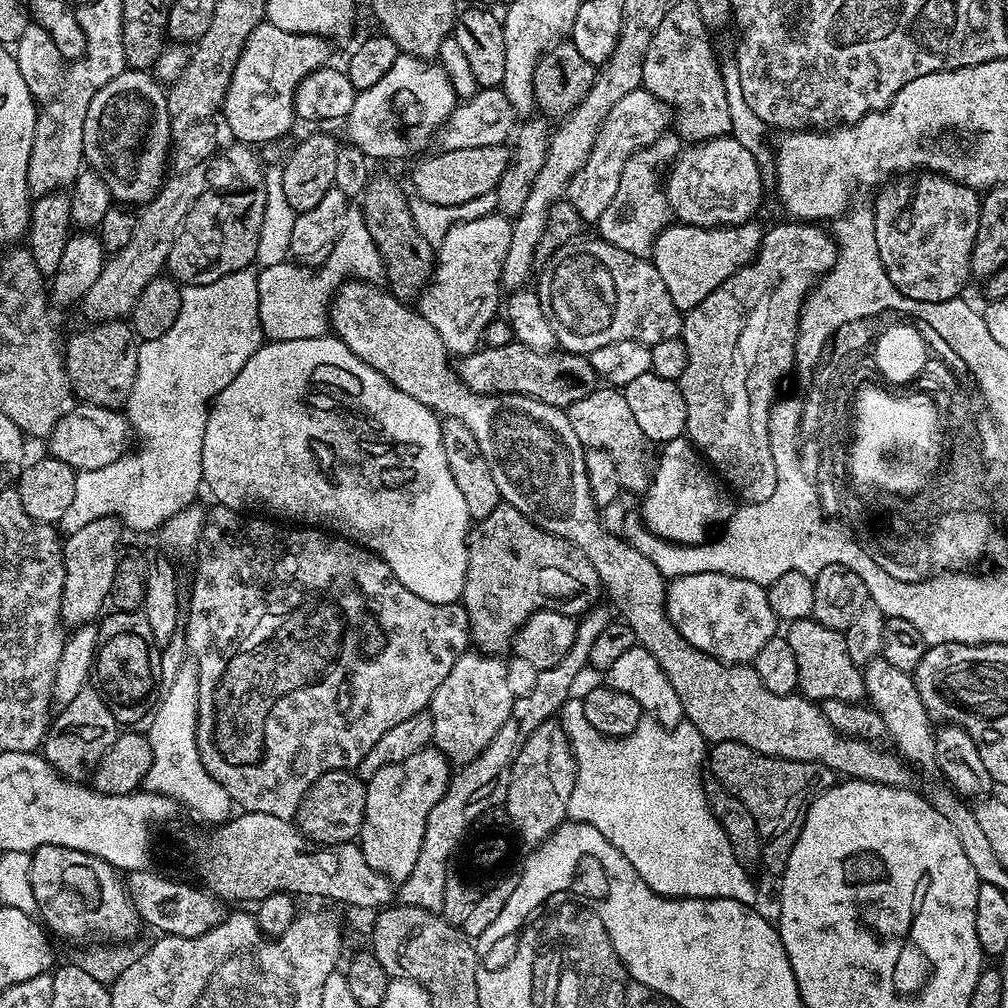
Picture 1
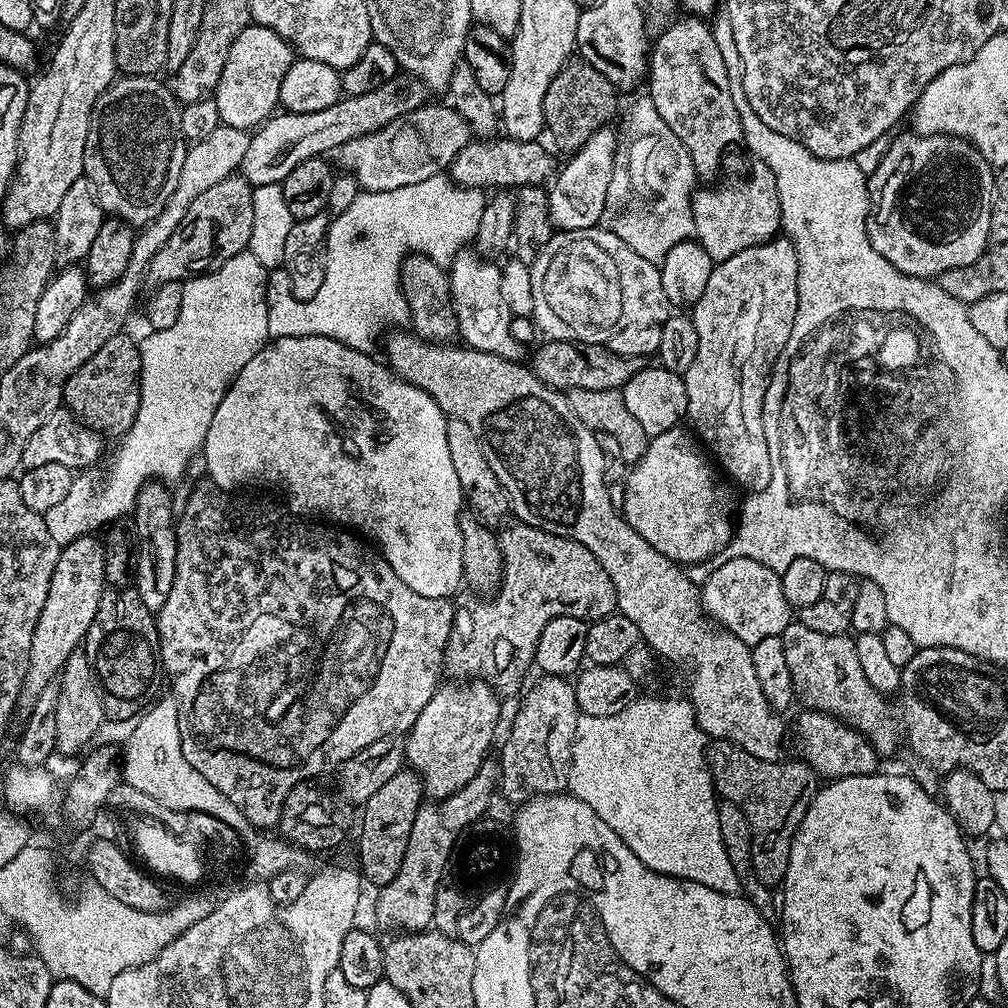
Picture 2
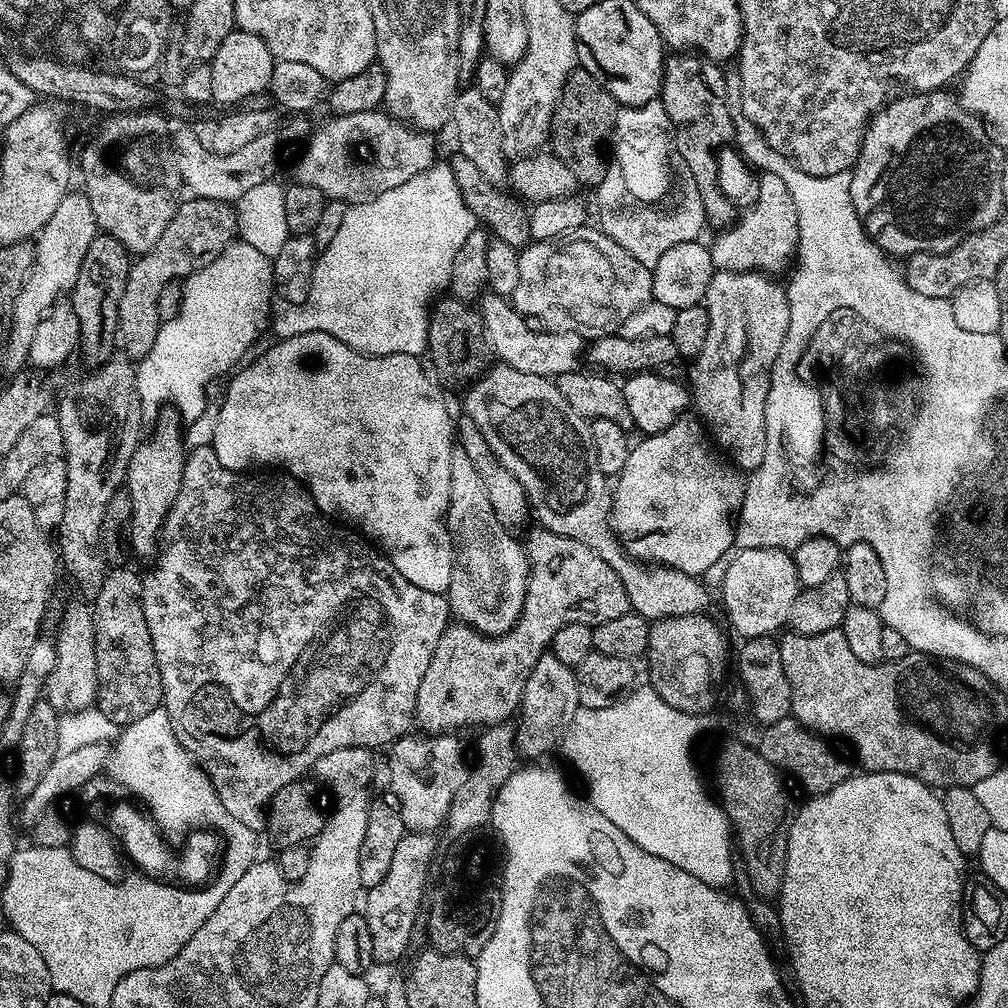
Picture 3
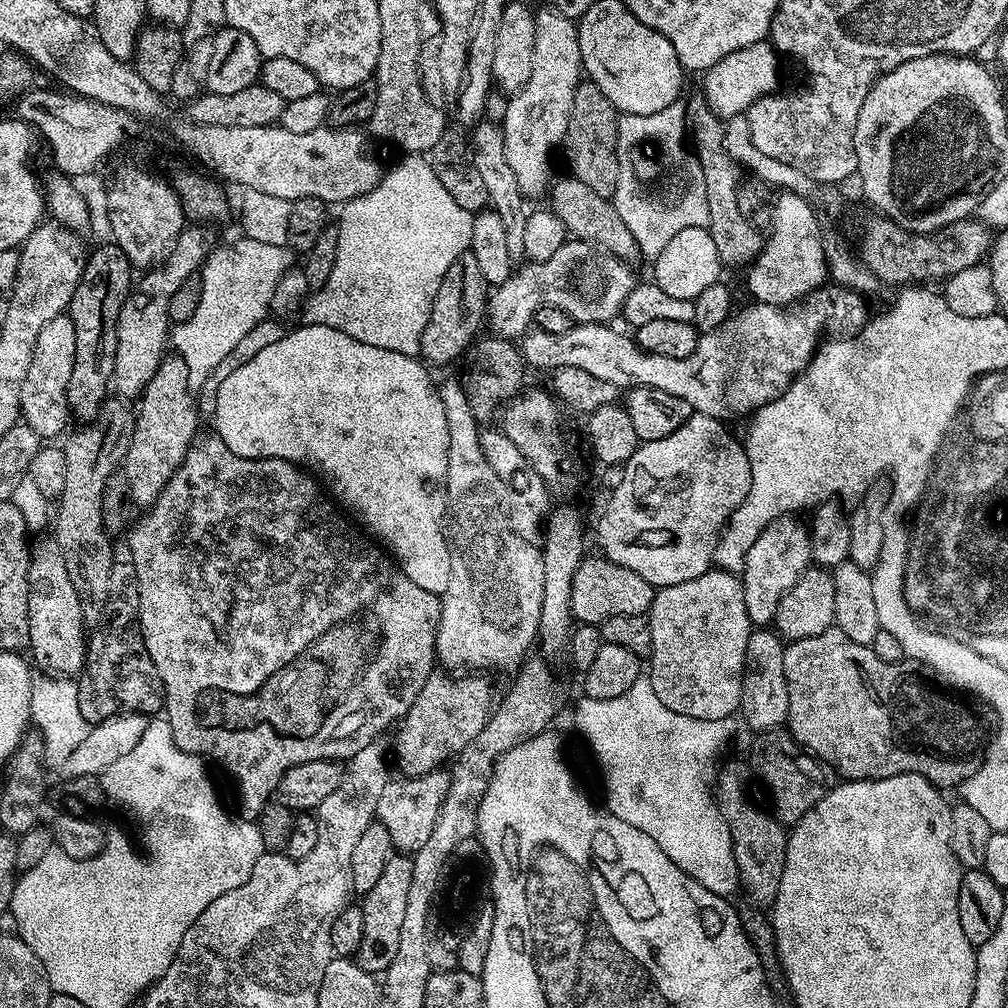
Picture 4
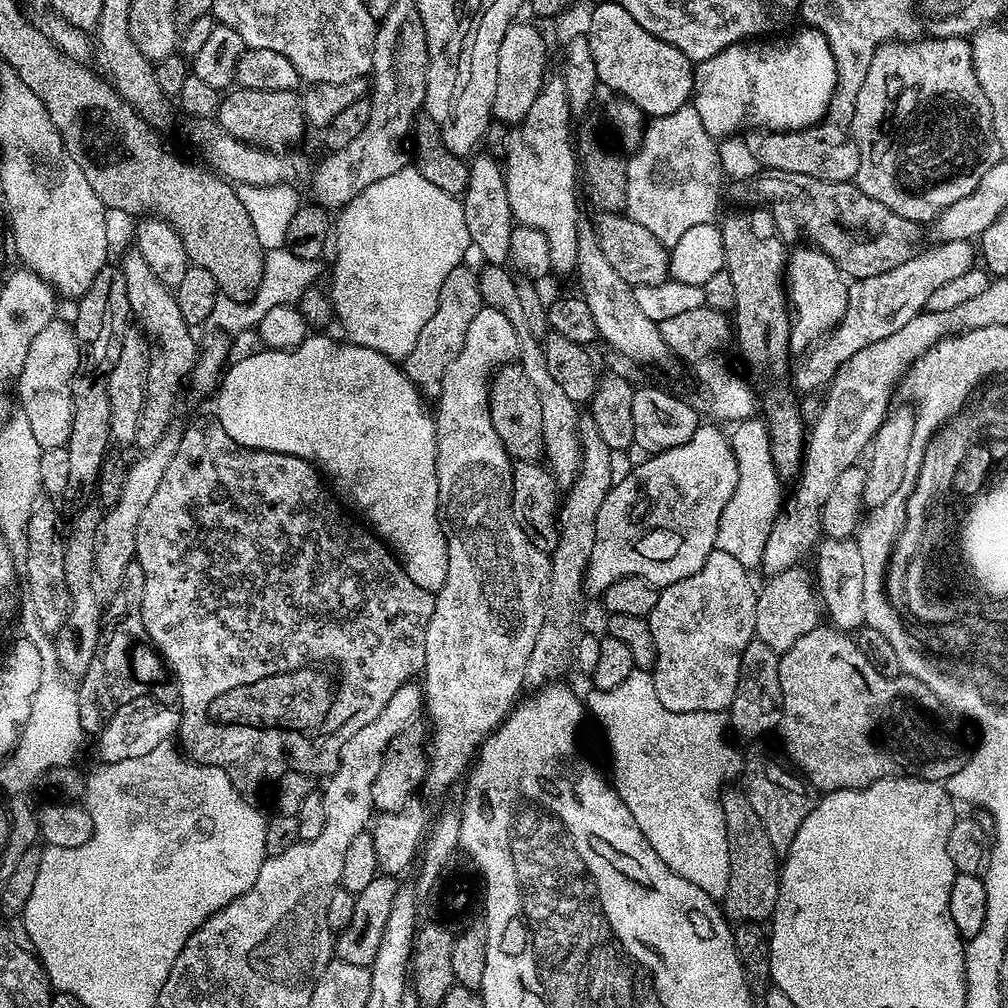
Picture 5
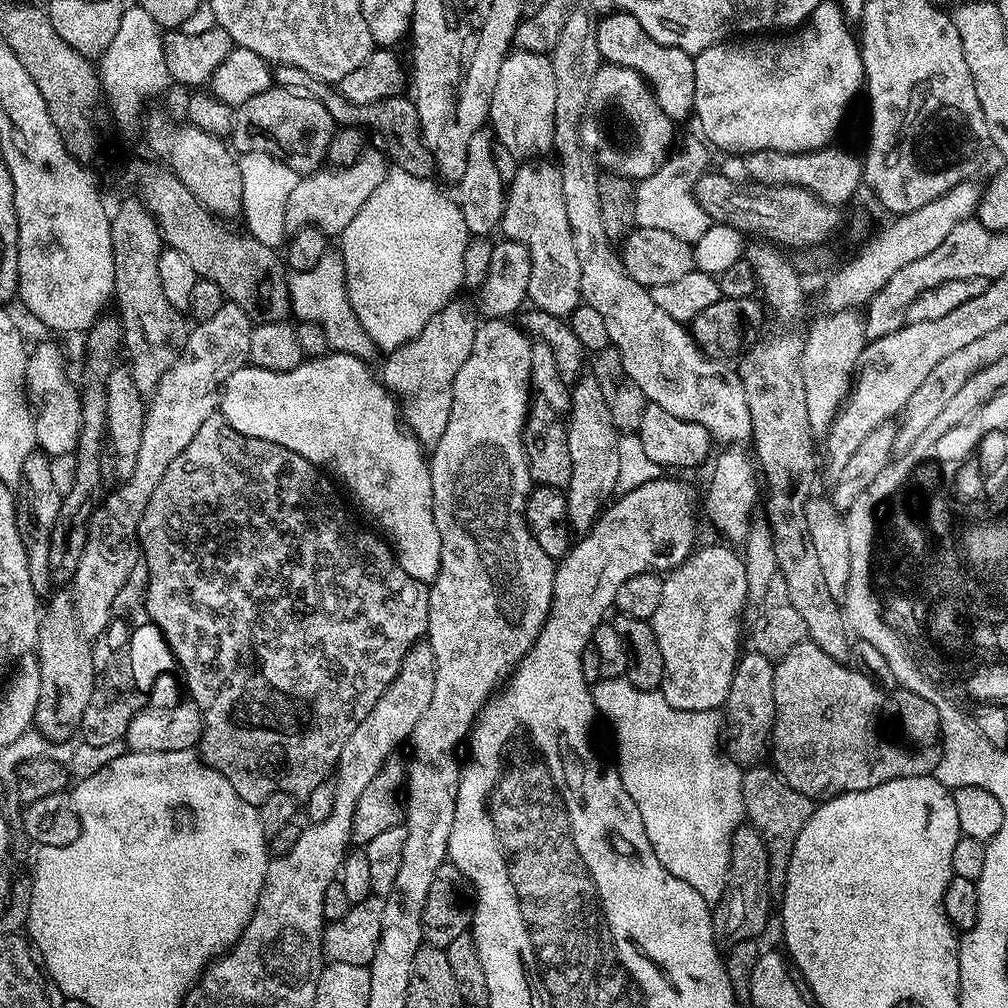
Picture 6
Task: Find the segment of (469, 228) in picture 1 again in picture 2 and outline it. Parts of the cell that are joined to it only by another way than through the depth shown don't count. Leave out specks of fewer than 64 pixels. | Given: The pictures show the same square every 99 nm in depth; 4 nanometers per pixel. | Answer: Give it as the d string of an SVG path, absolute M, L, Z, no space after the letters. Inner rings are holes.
M465 250L452 259L450 265L450 294L452 313L456 315L458 336L467 347L501 356L507 360L523 361L525 345L510 334L512 311L500 301L500 268L475 250Z

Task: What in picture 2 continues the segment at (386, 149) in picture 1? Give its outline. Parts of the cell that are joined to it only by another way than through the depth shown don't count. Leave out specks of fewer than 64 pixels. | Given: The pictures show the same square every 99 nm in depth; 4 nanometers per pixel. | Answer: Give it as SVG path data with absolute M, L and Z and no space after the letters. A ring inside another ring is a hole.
M397 74L393 80L378 86L378 90L370 94L344 96L334 102L334 106L326 106L326 110L314 110L314 114L281 111L269 116L251 133L250 146L246 146L246 154L242 158L239 171L255 187L283 185L294 166L302 166L302 162L310 158L328 154L324 152L335 153L346 142L362 134L377 132L379 128L385 128L407 112L424 107L425 103L424 85L407 74Z

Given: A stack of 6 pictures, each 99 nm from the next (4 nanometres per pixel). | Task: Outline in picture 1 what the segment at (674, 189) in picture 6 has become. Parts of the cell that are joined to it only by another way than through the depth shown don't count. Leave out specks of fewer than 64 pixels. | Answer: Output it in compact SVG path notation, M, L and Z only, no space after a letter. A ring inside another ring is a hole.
M665 134L659 136L653 144L637 150L628 159L622 170L622 182L618 182L618 194L614 194L614 202L606 206L606 214L602 214L598 221L599 239L629 254L647 257L651 253L652 243L673 219L672 208L662 191L662 177L681 151L679 135Z

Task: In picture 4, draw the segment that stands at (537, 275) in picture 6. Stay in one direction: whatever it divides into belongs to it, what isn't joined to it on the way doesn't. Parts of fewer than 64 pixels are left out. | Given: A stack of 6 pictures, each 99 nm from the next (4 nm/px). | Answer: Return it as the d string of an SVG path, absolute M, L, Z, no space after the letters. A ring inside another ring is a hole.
M551 10L543 11L535 13L534 63L530 65L530 78L526 78L522 90L509 99L502 123L506 159L518 178L522 194L531 198L538 198L543 192L545 195L553 183L552 151L563 145L574 90L582 82L577 21L562 18L562 14Z

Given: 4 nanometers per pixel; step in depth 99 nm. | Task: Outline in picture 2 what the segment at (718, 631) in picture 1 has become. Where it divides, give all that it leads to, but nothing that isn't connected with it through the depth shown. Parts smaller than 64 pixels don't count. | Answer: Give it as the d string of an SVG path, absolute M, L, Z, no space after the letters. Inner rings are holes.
M728 558L725 564L720 564L708 576L708 581L702 584L703 610L719 627L728 631L730 634L742 638L742 642L746 642L749 646L762 642L762 638L770 638L771 636L783 637L786 626L793 623L794 609L788 604L785 595L782 592L782 582L780 581L781 573L776 572L770 566L762 566L762 562L754 562L754 558Z

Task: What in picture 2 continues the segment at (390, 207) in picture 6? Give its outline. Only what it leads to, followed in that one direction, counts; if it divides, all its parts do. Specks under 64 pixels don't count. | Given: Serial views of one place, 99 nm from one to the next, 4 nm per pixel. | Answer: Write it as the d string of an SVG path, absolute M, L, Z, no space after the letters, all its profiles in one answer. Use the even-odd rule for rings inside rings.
M444 174L426 178L426 182L414 182L414 186L398 186L398 190L389 192L361 190L350 205L350 210L342 210L342 214L331 217L324 249L324 277L314 298L305 300L293 292L292 277L287 271L269 271L266 314L269 337L325 336L359 352L371 353L372 343L379 338L380 331L387 324L404 326L409 323L406 298L400 289L400 264L404 257L419 254L447 269L452 259L465 251L466 245L475 241L485 203L486 196L481 189L464 188Z

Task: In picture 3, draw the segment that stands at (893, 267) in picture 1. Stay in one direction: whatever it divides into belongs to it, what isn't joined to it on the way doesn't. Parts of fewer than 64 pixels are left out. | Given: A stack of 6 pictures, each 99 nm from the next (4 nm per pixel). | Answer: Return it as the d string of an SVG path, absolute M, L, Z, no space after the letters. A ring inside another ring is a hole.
M935 90L931 92L918 92L907 94L901 100L893 99L884 105L875 116L872 117L868 129L864 131L864 144L860 148L860 153L852 172L850 182L850 196L854 202L854 210L858 218L864 223L864 233L872 239L873 244L880 247L880 251L889 257L907 258L914 254L923 252L949 252L958 246L970 234L981 232L986 226L995 224L1001 219L1004 208L1003 200L1006 190L1002 186L1002 162L1006 158L1005 149L1001 148L992 138L992 133L988 131L988 125L980 117L972 112L967 112L960 104L955 95L952 96L948 90Z

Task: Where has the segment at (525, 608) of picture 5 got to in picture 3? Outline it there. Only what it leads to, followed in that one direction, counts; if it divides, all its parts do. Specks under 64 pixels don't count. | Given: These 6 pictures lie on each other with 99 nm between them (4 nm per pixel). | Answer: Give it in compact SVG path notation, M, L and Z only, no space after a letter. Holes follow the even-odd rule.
M585 226L556 240L535 241L520 252L518 284L510 297L513 308L520 315L538 315L544 318L551 331L578 333L585 340L593 340L615 335L634 310L651 303L651 269L642 266L600 229L592 228ZM453 447L450 458L450 502L448 503L448 532L452 535L452 577L446 593L451 615L461 624L469 624L488 636L500 636L509 632L518 622L524 609L528 581L530 579L530 561L523 543L515 540L513 533L498 522L498 514L494 514L494 506L490 506L490 494L486 494L486 486L482 486L482 478L478 470L474 470L474 462L466 458L464 449Z

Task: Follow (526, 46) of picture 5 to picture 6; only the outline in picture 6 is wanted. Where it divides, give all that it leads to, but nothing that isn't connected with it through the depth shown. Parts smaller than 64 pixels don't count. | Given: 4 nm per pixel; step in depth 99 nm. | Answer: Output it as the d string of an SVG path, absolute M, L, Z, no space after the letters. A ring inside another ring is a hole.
M523 50L509 51L502 62L502 70L498 70L498 86L494 86L494 98L490 102L490 110L488 111L488 119L490 127L497 139L502 144L506 145L507 149L512 150L514 155L519 158L540 158L545 154L553 151L552 143L554 142L554 126L556 118L554 114L554 104L558 102L558 86L554 86L554 66L551 59L542 52L526 52Z

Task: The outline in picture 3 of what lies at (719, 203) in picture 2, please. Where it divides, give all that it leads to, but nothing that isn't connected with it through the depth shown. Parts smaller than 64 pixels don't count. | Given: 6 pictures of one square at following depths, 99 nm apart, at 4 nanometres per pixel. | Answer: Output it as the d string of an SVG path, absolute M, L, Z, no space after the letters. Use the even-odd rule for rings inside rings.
M763 172L760 177L760 194L757 202L747 207L741 216L723 231L713 244L710 244L713 269L722 272L762 271L769 274L785 268L797 255L798 222L797 206L786 182L778 174Z

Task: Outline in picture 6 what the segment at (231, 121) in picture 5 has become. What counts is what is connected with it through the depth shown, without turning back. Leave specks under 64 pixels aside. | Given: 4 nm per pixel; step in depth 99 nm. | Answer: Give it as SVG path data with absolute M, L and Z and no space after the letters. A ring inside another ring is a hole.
M276 84L262 90L262 94L254 94L254 98L235 109L230 140L235 151L243 154L259 149L265 136L273 144L271 147L275 155L285 160L295 172L307 174L317 172L327 161L328 143L337 127L338 124L327 112L326 106L311 92L304 88Z

